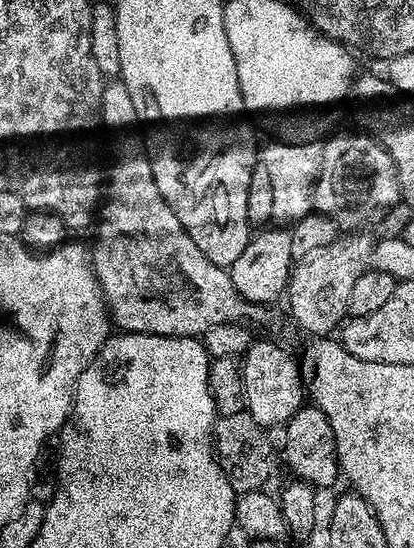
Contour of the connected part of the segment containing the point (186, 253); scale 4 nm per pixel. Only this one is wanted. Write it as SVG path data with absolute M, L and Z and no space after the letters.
M125 151L107 171L107 194L99 207L97 244L91 247L93 272L101 286L101 295L109 318L122 332L134 335L169 335L172 339L204 336L211 325L244 323L265 327L270 308L264 303L250 303L235 289L233 276L226 268L212 263L191 241L187 229L175 217L171 205L163 201L159 185L153 180L149 155L141 151Z

